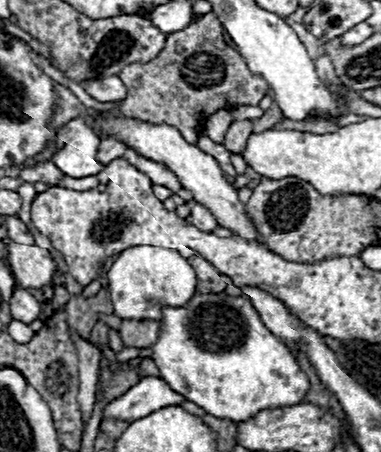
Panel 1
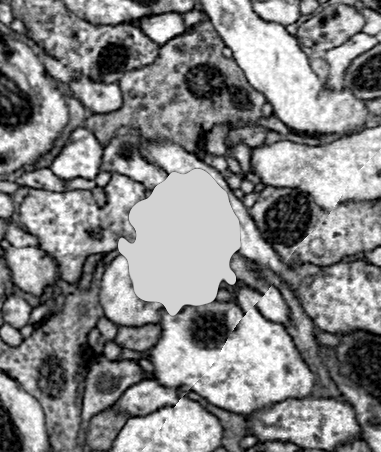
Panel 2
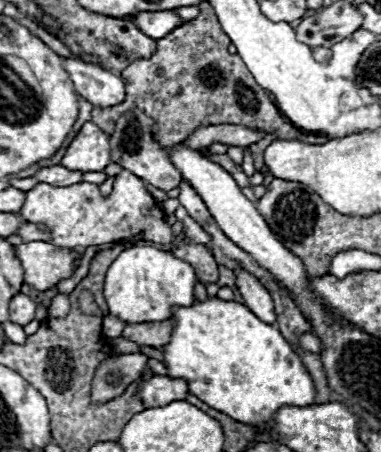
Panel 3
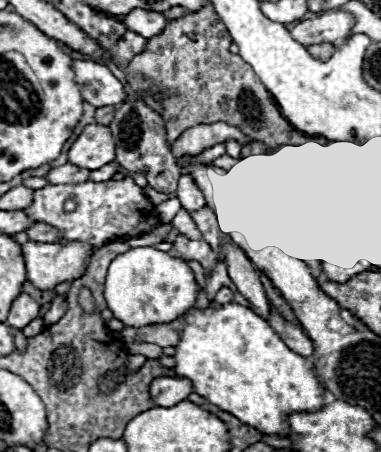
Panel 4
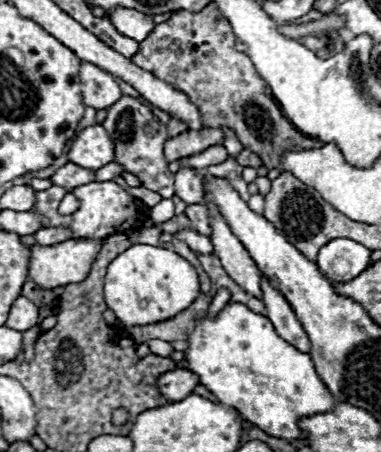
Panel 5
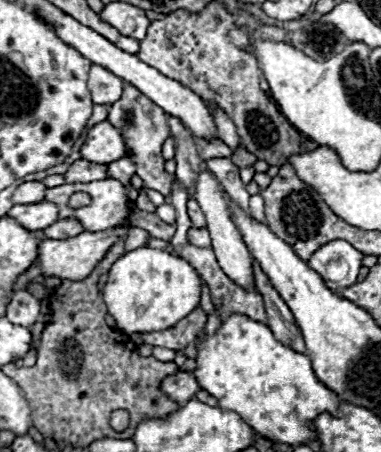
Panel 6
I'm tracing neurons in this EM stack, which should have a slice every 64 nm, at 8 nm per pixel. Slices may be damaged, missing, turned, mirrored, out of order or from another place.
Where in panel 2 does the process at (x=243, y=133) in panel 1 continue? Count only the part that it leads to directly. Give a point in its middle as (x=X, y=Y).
(x=243, y=154)

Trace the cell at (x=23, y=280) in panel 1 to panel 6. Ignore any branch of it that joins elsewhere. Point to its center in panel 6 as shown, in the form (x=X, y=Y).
(x=75, y=258)

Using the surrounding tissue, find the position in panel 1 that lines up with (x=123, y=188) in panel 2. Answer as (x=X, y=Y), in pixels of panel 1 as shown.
(x=124, y=178)

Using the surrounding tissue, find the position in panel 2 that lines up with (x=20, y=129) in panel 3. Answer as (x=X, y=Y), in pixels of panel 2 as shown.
(x=15, y=135)

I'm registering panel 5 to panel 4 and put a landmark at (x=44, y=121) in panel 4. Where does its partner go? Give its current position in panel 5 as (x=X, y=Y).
(x=40, y=121)

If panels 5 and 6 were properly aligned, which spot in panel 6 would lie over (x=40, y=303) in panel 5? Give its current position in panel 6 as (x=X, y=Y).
(x=41, y=298)

